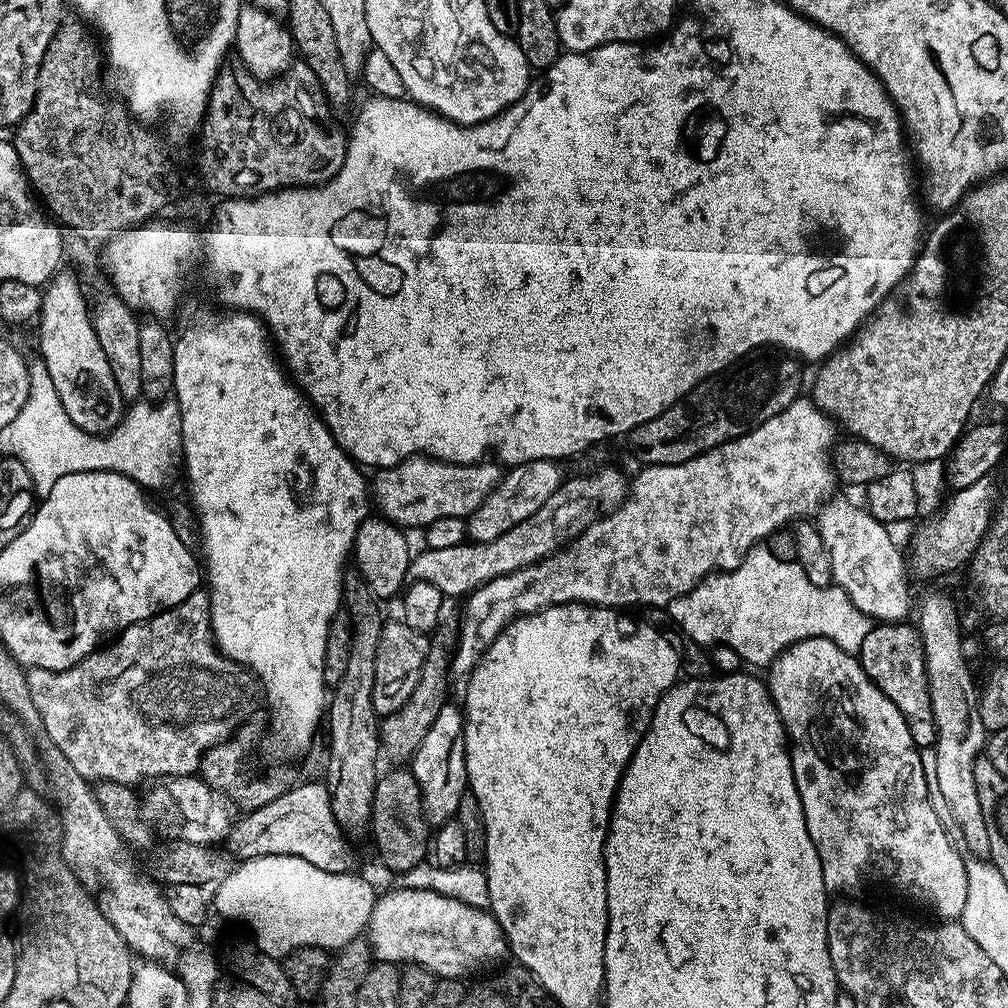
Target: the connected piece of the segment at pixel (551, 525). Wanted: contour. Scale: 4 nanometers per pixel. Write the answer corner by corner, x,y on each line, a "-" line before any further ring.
600,468
589,476
565,479
542,510
530,514
526,522
518,522
518,526
506,530
506,534
490,542
465,542
442,549
425,547
424,552
417,551
408,564
407,583
434,582
445,597
467,597
494,578
509,576
512,572
545,560
547,556
553,556
564,545
582,535
605,510
620,507
627,500
629,491
629,477
624,477
616,468

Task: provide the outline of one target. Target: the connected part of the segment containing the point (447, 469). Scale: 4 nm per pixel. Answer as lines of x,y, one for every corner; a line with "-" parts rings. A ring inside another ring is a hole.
417,454
403,460
401,464
395,464
393,468
385,468
379,473
380,476
374,480
374,500
380,503
379,511
387,519
403,526
405,529
423,529
436,519
462,516
471,517
473,512
477,512
496,485
502,479
501,465
481,462
478,464
451,464
449,460
437,460
427,454

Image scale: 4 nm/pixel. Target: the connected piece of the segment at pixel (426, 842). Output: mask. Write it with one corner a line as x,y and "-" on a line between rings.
407,767
397,772
385,771
377,780
371,832
380,850
380,860
390,871
403,874
425,863
430,852
430,825
424,817
424,797
420,794
420,784

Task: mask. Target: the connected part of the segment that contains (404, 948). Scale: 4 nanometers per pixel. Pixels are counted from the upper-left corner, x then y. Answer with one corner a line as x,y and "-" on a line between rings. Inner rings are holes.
397,886
389,892
381,891
376,898
376,905
370,914
370,922
366,929
372,935
372,944
381,960
397,966
419,966
429,968
440,976
449,976
452,982
459,981
462,976
472,976
483,968
495,969
499,960
509,959
510,949
504,930
491,911
475,908
453,896
443,896
429,888
405,888

